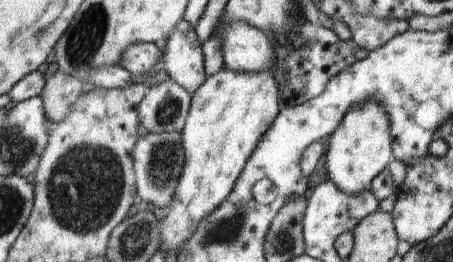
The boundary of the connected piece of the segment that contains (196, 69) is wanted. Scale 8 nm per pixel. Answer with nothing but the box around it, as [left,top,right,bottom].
[162,19,206,96]

